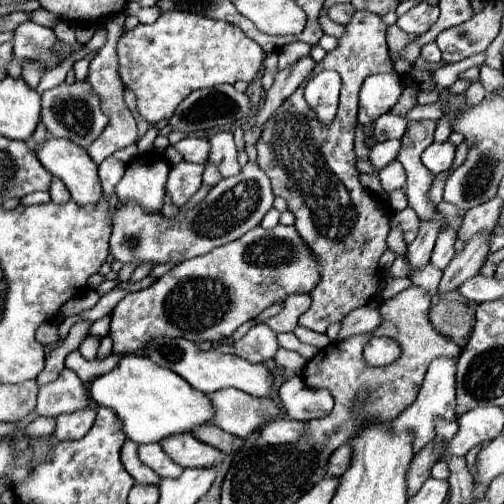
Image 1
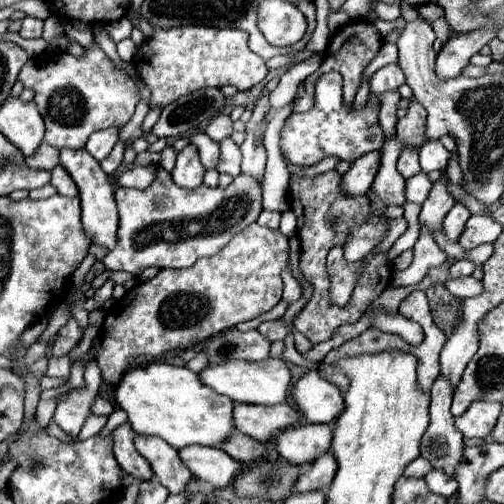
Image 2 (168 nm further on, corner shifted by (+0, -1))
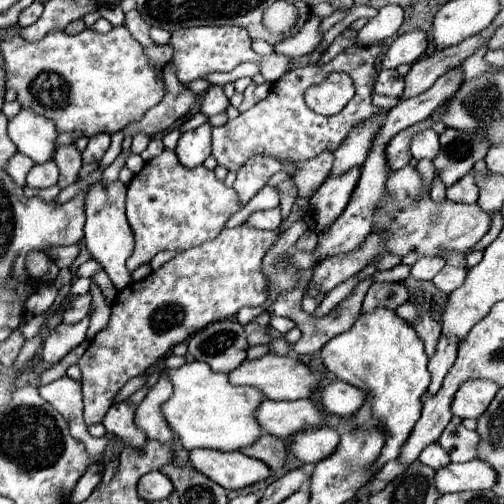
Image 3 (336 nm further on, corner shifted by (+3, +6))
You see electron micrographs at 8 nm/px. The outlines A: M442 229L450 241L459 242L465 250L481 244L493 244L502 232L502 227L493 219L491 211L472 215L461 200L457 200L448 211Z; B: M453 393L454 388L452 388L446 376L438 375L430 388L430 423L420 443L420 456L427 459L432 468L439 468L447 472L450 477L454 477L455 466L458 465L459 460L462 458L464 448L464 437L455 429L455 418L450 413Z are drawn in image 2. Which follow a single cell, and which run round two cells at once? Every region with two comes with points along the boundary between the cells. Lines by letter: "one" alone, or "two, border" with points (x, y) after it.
A: two, border (471, 214), (464, 223), (458, 241)
B: one

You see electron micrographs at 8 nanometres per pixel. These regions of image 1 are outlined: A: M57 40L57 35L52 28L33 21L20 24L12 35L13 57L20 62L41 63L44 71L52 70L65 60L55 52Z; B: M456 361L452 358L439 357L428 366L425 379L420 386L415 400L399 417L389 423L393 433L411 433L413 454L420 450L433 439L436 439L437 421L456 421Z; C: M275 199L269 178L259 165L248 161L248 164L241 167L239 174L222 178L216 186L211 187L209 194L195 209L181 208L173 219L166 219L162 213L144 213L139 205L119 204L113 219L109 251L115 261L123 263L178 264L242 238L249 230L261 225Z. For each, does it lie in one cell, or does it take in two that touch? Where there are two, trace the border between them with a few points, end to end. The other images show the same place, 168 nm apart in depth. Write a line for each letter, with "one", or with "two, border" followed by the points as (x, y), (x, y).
A: one
B: one
C: one

